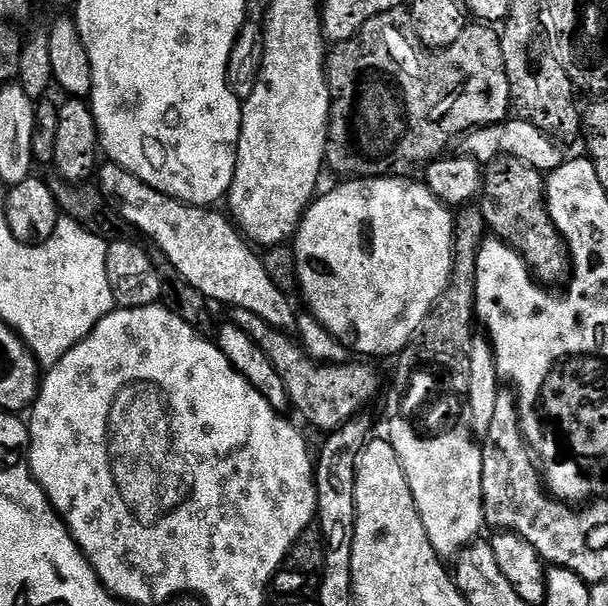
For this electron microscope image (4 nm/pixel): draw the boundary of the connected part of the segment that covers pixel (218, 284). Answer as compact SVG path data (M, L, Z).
M102 162L95 179L99 191L113 198L118 213L135 230L142 231L157 246L156 250L165 255L178 273L191 281L206 299L214 304L225 302L229 307L242 307L277 331L292 332L296 328L299 311L293 308L289 300L292 298L271 281L264 258L224 214L221 216L217 209L191 207L167 197L139 181L139 177L127 173L127 169L117 163Z

